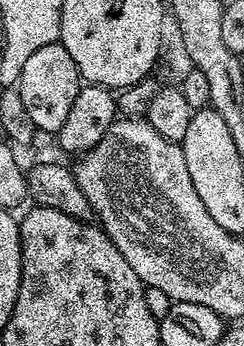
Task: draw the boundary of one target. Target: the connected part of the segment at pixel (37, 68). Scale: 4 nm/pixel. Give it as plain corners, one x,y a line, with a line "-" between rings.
59,41
46,44
46,48
38,48
38,52
34,52
34,56
30,56
26,64
22,64
18,89
22,96
22,104
26,104
26,113
30,115
30,120
36,125
37,131
44,133
45,130
52,136
59,135
81,85
82,79
74,59

